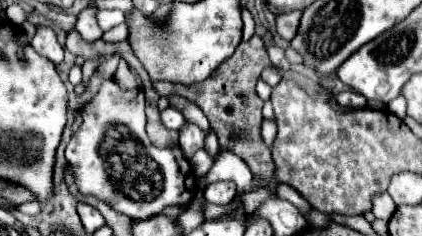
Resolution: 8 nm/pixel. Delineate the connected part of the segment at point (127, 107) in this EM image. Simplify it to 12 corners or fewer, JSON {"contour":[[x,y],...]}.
{"contour":[[105,80],[67,144],[83,194],[135,220],[193,200],[143,90]]}

